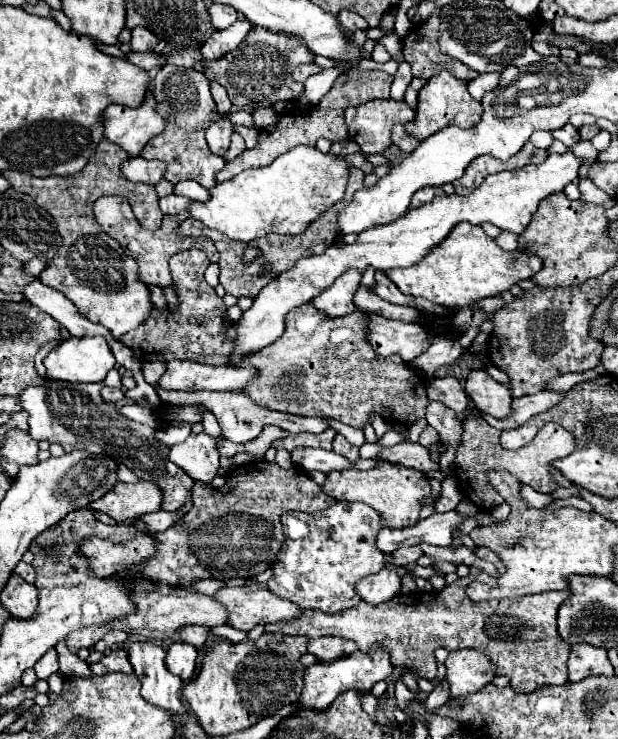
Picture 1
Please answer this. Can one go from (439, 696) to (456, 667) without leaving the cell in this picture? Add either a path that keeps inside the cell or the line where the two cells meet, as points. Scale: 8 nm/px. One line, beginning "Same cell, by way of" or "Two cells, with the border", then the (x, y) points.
Two cells, with the border (444, 680), (448, 683), (448, 692), (450, 692), (450, 698), (452, 700)

